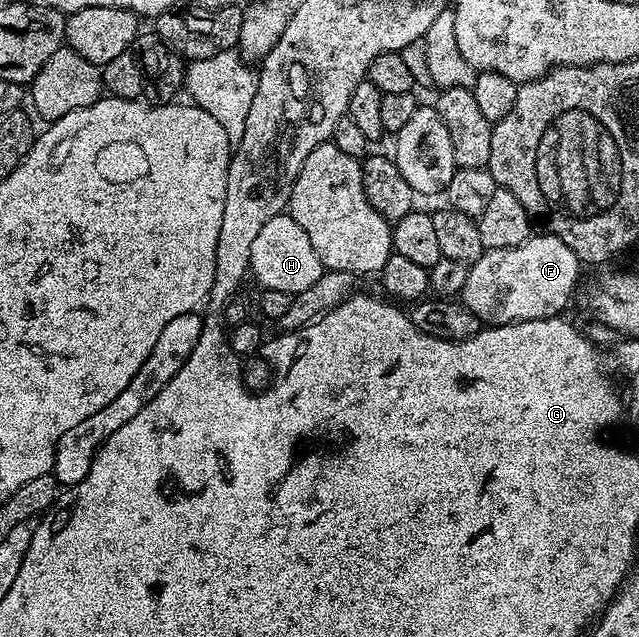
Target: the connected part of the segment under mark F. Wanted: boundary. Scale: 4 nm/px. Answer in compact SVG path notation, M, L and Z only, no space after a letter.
M549 234L531 235L520 246L507 248L488 248L483 251L481 258L469 265L468 282L464 282L464 290L460 293L461 303L465 304L483 325L515 324L525 320L553 320L561 317L562 312L570 304L574 296L574 287L578 284L578 256L560 238Z

